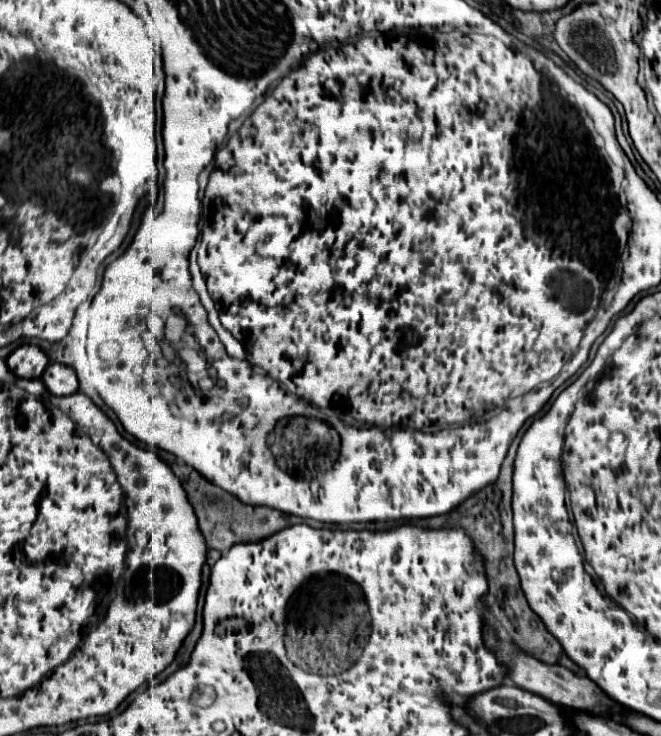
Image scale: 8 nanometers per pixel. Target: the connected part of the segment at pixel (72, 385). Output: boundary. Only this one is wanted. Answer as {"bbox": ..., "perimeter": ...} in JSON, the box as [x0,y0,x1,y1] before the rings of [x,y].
{"bbox":[41,364,77,396],"perimeter":[[[49,364],[41,376],[41,382],[53,396],[69,396],[77,392],[77,376],[75,370],[63,364]]]}

